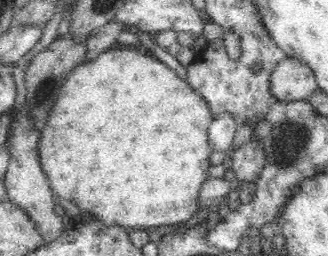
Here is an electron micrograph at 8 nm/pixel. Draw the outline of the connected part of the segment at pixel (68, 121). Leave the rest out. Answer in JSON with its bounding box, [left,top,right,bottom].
[38,48,214,230]

